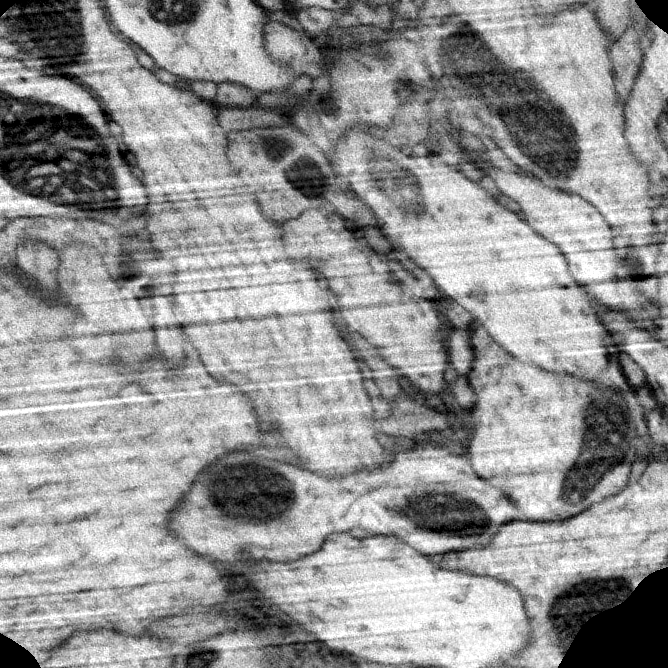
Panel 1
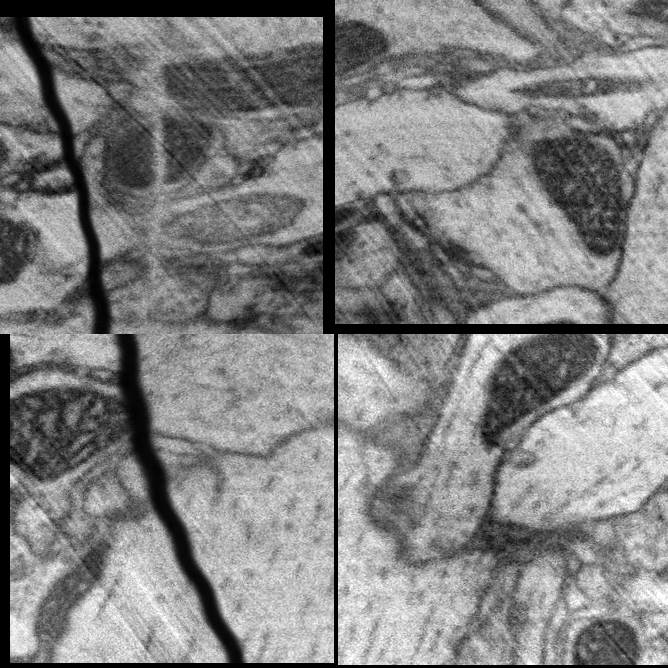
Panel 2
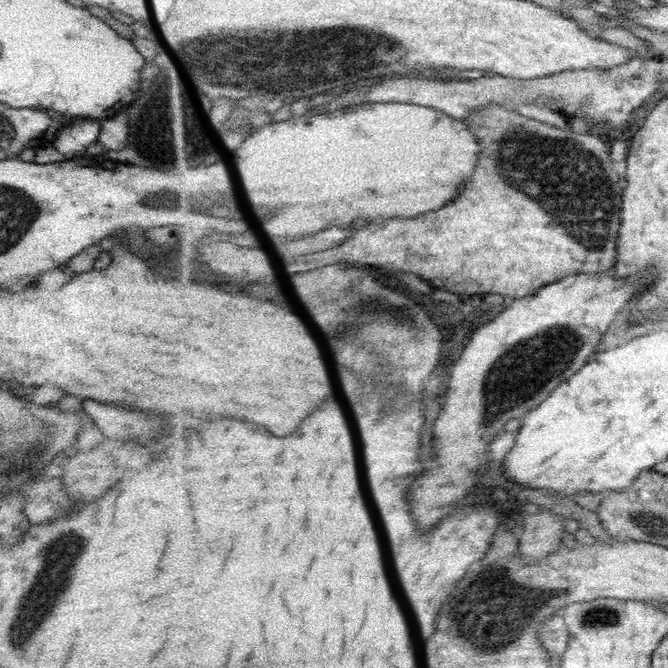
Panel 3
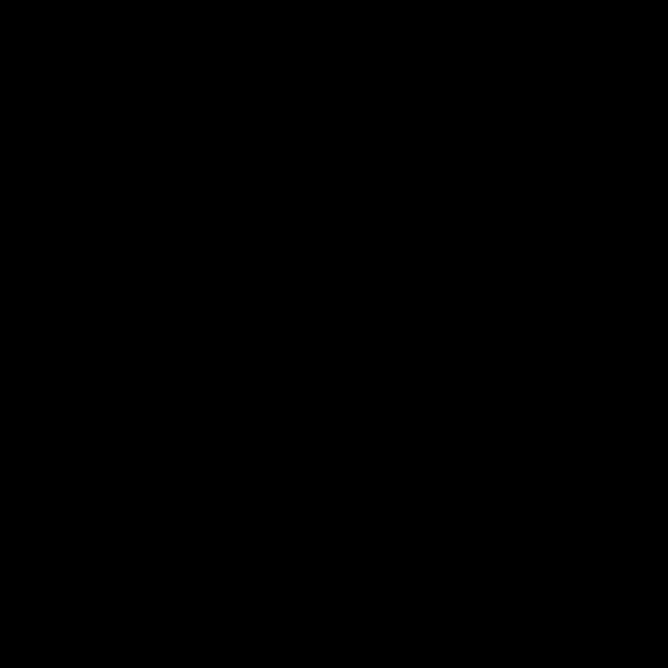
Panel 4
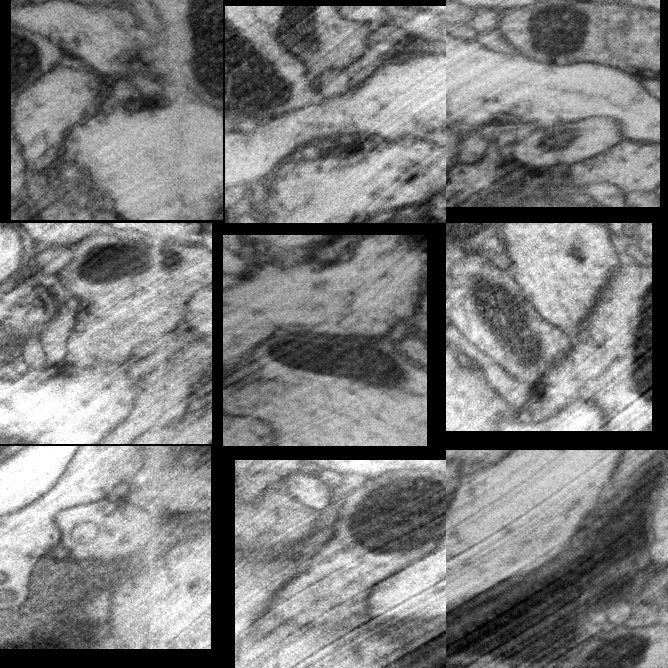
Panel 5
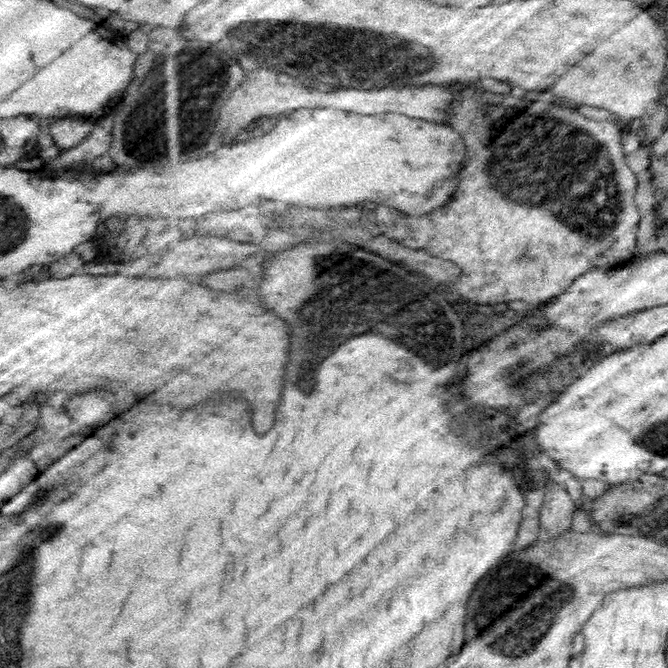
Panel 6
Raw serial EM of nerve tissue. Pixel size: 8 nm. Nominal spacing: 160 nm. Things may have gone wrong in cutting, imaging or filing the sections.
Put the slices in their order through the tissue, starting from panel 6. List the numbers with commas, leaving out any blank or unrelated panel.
6, 3, 2, 1, 5

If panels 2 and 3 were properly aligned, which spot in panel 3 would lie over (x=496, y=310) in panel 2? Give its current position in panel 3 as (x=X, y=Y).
(x=492, y=325)

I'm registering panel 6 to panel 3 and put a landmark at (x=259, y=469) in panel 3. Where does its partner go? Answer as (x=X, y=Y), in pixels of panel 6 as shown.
(x=243, y=475)

